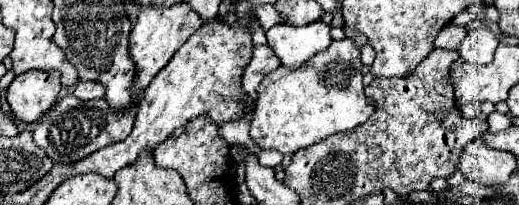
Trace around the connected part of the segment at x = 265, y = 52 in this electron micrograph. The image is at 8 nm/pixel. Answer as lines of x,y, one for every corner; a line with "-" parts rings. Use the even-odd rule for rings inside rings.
267,44
255,46
251,64
245,68
245,74
243,74
243,88
245,88
245,92
255,100
257,98
257,86
261,84
261,80
269,72
277,70
279,66
281,66
281,60
273,54
273,50

